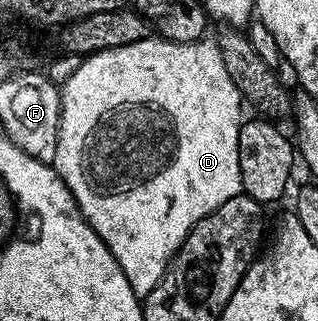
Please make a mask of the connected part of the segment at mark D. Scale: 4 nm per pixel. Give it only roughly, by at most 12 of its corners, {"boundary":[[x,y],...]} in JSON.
{"boundary":[[210,38],[89,53],[52,167],[144,298],[242,192]]}

